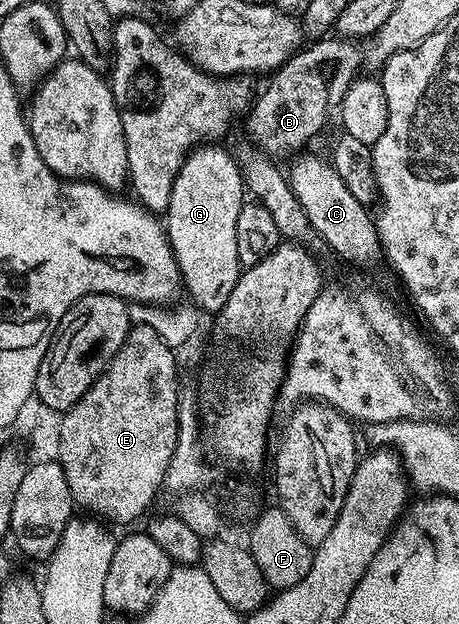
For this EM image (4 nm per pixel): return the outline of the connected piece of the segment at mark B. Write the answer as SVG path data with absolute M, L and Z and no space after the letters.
M319 37L316 38L314 41L308 42L311 43L304 46L302 49L295 52L294 55L291 55L287 58L285 62L280 67L276 67L273 74L270 76L271 84L268 85L267 88L264 89L263 92L258 95L257 98L250 104L249 110L246 112L247 115L247 131L249 134L250 142L256 144L260 150L266 153L267 156L270 157L280 157L279 155L287 155L286 157L292 156L294 153L299 153L304 150L303 147L306 145L307 142L310 141L311 138L314 137L315 134L318 133L319 130L322 129L323 126L327 123L327 114L331 111L331 98L342 96L343 92L347 90L348 87L351 86L352 83L355 82L357 78L357 74L359 72L359 66L362 68L365 63L365 55L364 52L361 50L361 47L358 42L352 41L350 38L342 38L342 37Z

